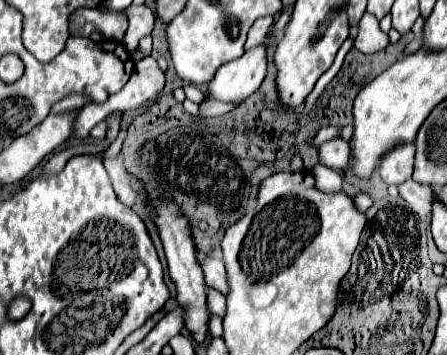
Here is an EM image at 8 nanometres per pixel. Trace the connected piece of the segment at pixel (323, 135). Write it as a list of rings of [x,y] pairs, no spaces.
[[[325,126],[316,134],[313,143],[315,146],[321,145],[325,141],[338,138],[339,137],[339,127],[338,126]]]

